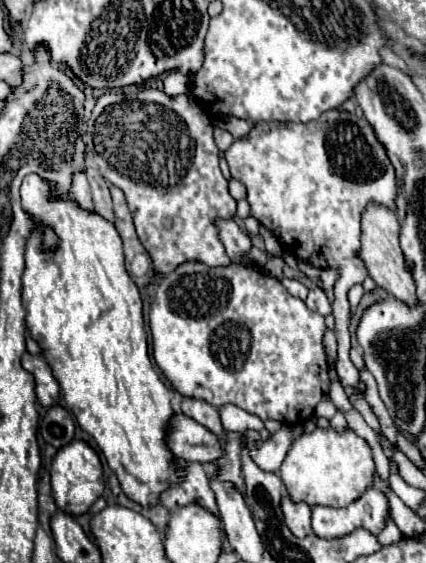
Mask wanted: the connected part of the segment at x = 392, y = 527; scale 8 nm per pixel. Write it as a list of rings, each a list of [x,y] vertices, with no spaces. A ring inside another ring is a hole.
[[[389,519],[387,521],[387,525],[385,525],[385,529],[377,535],[377,539],[379,539],[379,543],[383,545],[383,547],[387,547],[387,545],[395,545],[395,541],[401,541],[401,531],[397,529],[397,525],[395,525],[395,521],[393,519]]]

